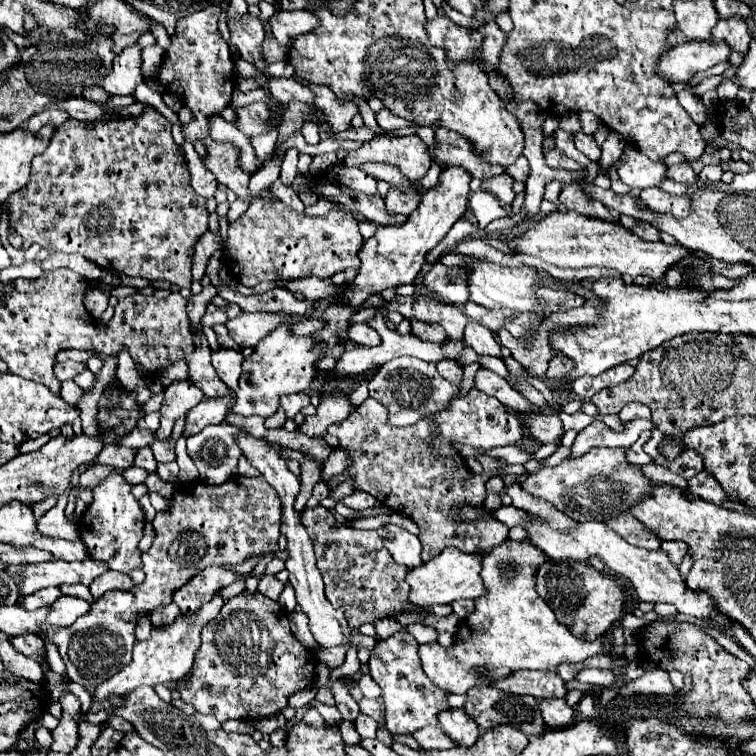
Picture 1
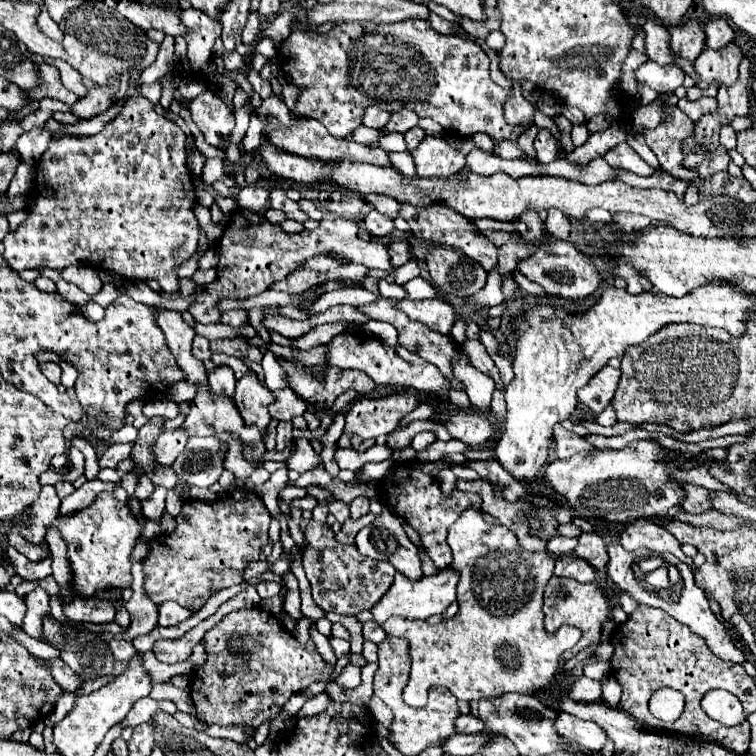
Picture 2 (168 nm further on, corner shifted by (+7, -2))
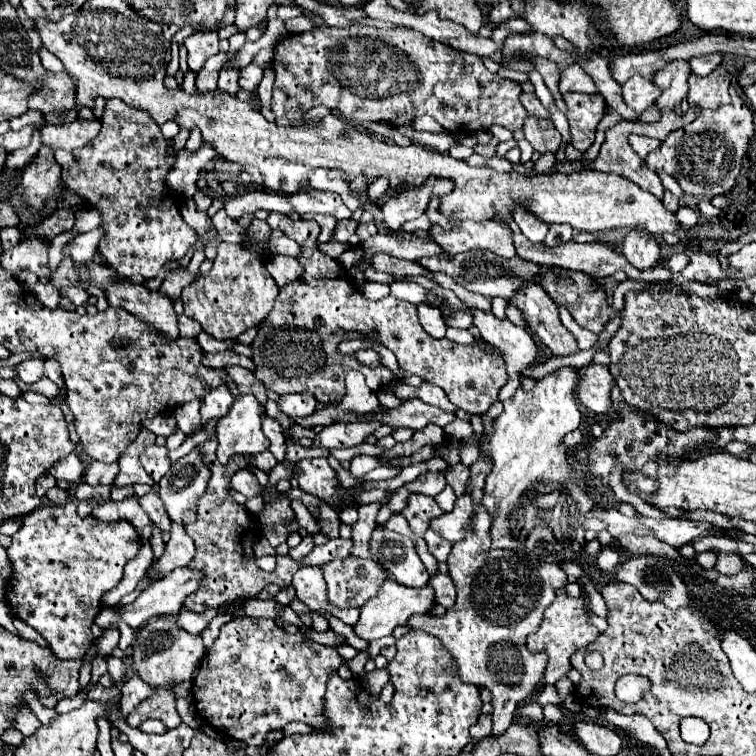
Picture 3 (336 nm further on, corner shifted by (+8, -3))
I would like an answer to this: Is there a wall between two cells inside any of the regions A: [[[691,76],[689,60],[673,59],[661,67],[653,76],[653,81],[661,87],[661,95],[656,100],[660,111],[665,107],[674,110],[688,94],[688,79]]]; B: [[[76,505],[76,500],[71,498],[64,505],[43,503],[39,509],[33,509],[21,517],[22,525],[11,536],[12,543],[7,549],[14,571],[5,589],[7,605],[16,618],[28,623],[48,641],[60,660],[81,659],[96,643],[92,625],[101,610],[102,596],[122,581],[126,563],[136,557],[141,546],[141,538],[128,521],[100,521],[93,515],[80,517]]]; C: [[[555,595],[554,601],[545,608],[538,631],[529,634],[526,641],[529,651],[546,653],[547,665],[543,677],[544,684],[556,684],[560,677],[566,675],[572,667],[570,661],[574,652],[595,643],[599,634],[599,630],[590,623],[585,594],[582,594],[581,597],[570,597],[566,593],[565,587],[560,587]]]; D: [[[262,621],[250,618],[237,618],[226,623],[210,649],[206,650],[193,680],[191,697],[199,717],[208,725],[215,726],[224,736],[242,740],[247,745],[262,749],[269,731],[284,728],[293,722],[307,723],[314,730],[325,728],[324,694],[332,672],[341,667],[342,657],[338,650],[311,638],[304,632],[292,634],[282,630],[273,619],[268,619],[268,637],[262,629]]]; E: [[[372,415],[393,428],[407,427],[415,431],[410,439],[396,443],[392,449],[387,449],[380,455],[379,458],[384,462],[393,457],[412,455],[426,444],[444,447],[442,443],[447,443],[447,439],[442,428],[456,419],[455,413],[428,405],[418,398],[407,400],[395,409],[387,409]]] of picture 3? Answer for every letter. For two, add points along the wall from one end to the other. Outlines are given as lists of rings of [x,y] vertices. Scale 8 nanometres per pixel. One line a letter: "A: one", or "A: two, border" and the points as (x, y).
A: one
B: one
C: one
D: one
E: two, border (442, 427), (438, 424), (428, 423), (415, 432)

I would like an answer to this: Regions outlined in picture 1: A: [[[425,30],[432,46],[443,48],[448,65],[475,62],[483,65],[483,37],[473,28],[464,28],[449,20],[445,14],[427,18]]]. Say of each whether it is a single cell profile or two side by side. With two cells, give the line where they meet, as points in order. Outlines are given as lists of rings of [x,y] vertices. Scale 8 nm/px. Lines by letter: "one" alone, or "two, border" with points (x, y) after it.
A: one

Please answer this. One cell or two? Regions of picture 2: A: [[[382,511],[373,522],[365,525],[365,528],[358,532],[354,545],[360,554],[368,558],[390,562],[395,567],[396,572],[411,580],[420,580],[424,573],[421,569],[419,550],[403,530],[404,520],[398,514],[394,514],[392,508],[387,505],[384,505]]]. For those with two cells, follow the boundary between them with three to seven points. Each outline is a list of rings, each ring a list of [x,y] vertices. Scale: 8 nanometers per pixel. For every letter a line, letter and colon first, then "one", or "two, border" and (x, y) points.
A: one

